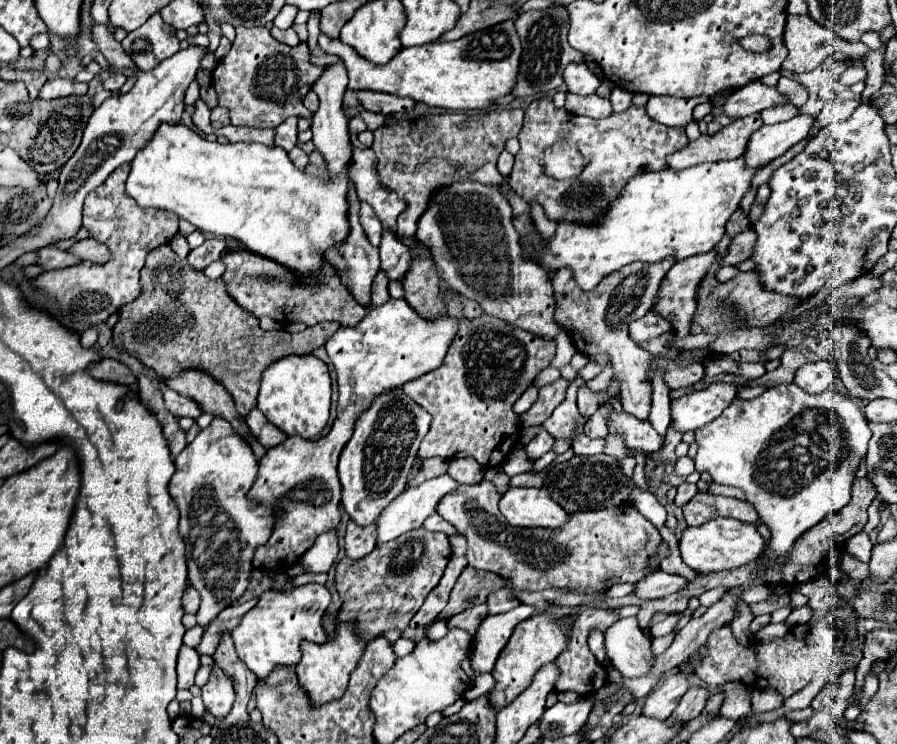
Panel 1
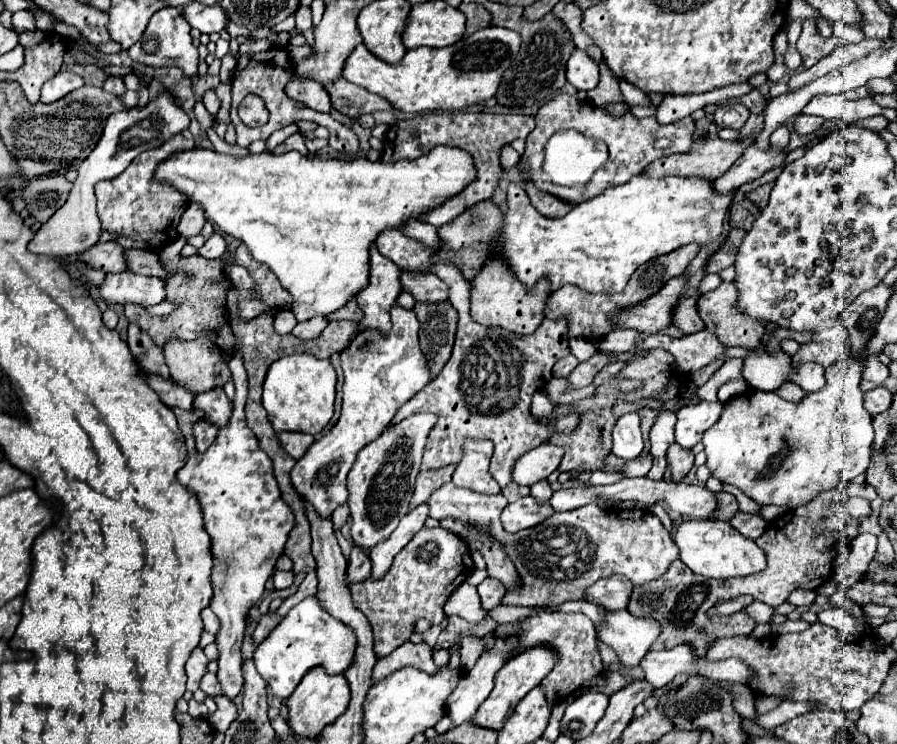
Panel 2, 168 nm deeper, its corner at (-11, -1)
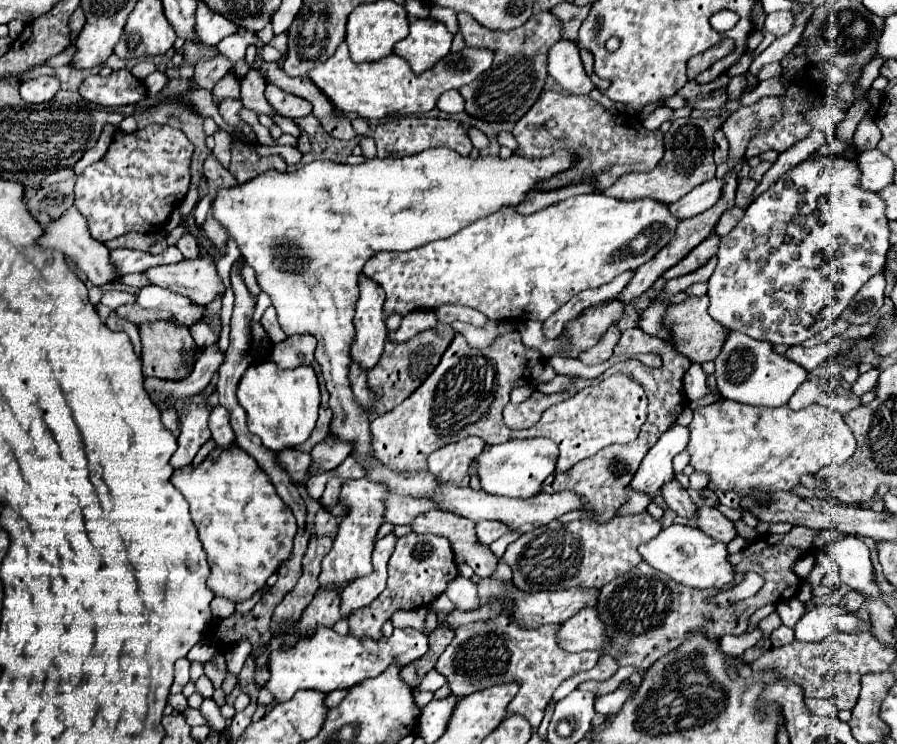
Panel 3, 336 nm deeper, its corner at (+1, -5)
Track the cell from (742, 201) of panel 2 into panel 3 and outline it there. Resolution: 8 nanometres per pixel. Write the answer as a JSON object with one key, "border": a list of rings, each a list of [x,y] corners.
{"border":[[[732,207],[732,209],[724,211],[722,217],[718,219],[716,233],[718,233],[718,235],[726,235],[742,217],[744,217],[744,209],[740,209],[740,207]]]}

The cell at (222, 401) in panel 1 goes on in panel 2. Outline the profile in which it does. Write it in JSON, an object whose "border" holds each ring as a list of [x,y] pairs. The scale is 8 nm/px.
{"border":[[[196,337],[194,341],[170,339],[170,343],[166,343],[166,347],[164,347],[164,359],[170,369],[172,379],[176,379],[178,383],[186,385],[188,389],[192,389],[196,393],[210,391],[232,379],[228,365],[220,357],[220,349],[214,343],[210,343],[210,339],[206,339],[206,337]]]}

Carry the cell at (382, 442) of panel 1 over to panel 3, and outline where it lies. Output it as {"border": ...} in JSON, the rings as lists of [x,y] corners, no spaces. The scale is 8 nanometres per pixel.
{"border":[[[368,477],[362,479],[348,479],[342,483],[340,491],[340,505],[346,509],[346,513],[340,517],[338,533],[334,537],[334,545],[330,553],[322,561],[322,573],[320,573],[320,585],[326,587],[344,587],[356,577],[368,575],[372,571],[372,551],[374,551],[374,541],[380,525],[384,523],[384,511],[386,511],[386,497],[390,495],[390,489],[386,483],[372,481]]]}

